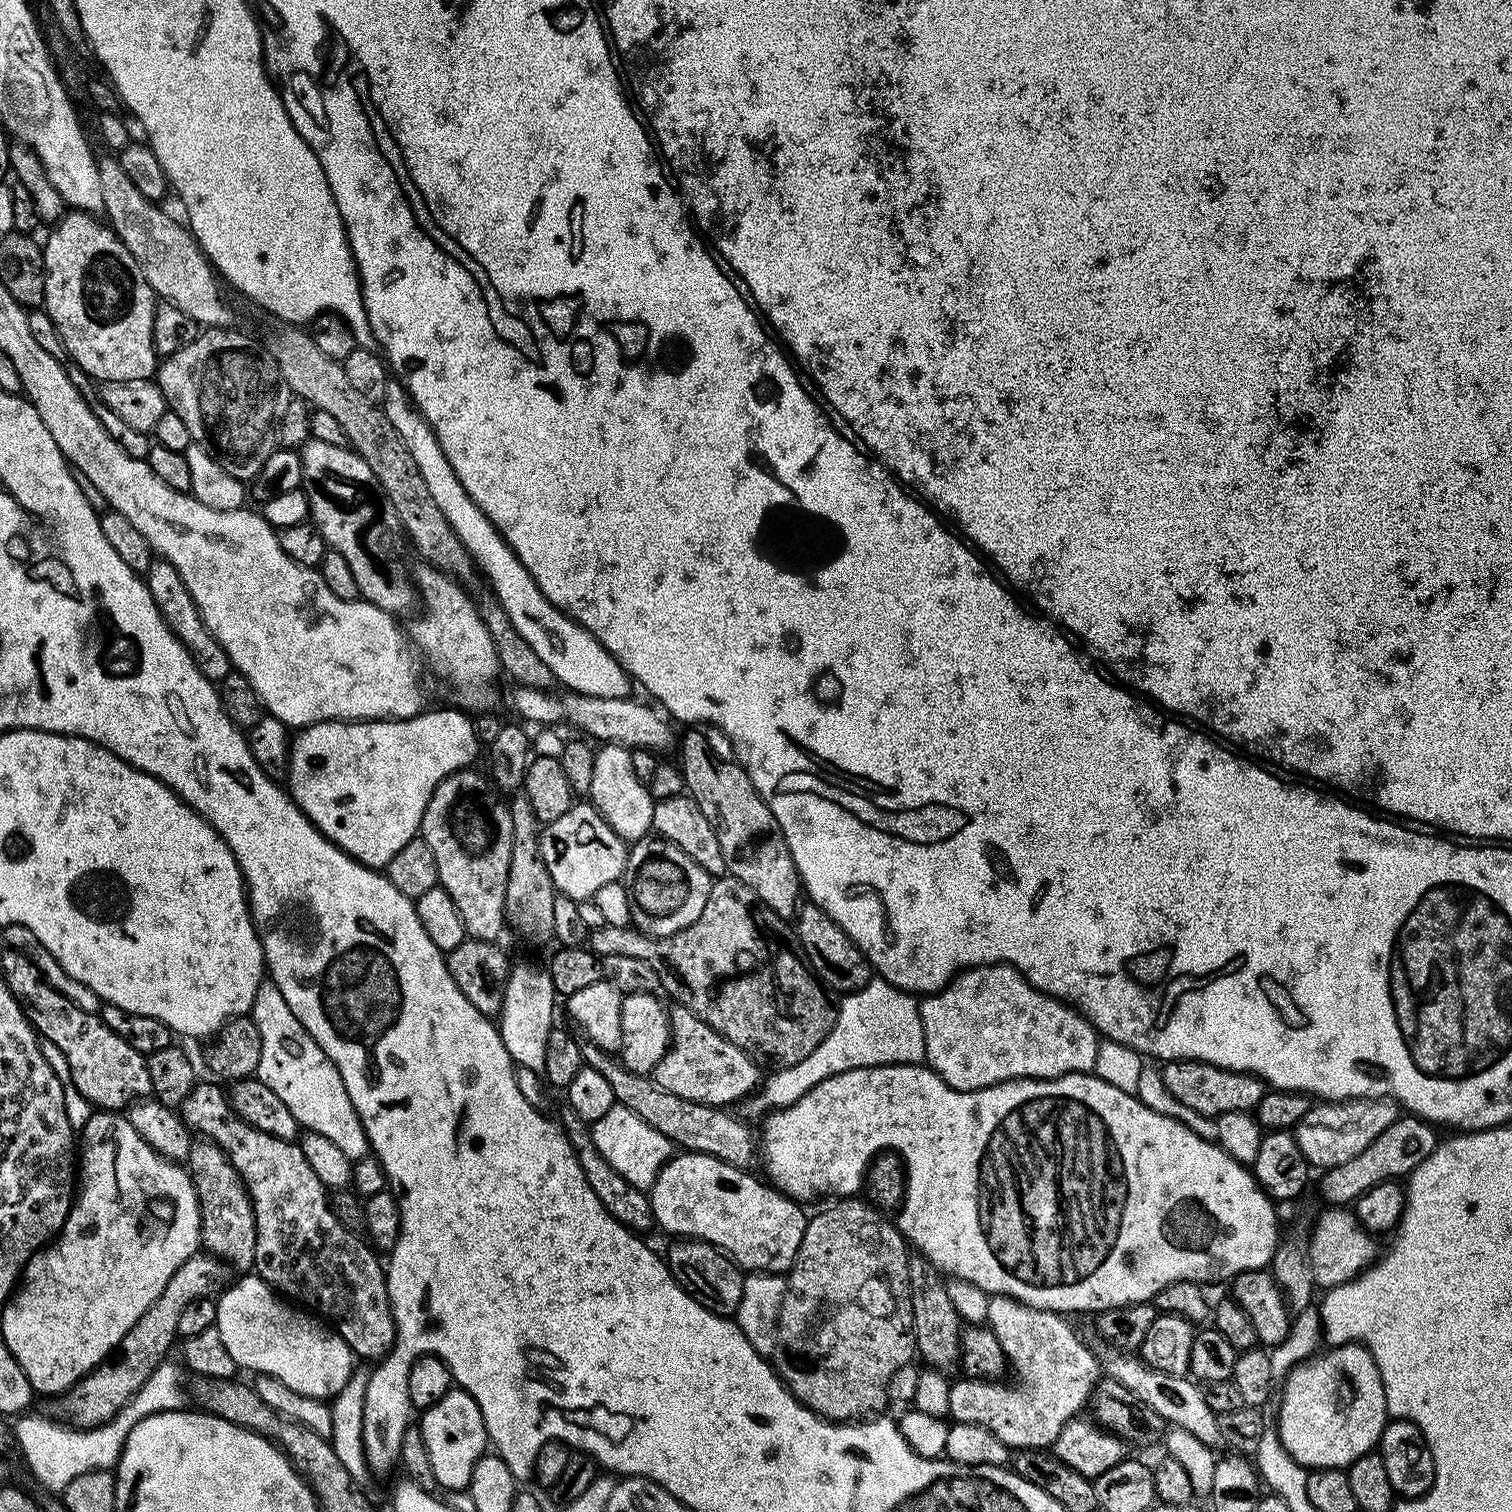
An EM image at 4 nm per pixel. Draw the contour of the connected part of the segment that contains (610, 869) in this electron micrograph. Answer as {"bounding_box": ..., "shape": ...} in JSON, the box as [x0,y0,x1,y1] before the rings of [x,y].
{"bounding_box":[539,802,629,902],"shape":[[[590,802],[573,803],[562,818],[539,829],[540,858],[549,871],[555,891],[577,902],[591,900],[606,882],[617,882],[624,875],[629,845],[598,814]]]}

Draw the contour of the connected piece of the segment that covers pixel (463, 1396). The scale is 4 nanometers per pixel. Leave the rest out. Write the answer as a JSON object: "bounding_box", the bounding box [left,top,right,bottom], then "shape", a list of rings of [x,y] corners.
{"bounding_box":[418,1390,490,1489],"shape":[[[450,1390],[437,1404],[423,1409],[421,1416],[424,1417],[418,1421],[418,1427],[430,1454],[437,1485],[441,1489],[467,1489],[474,1466],[490,1444],[478,1402],[466,1391]]]}

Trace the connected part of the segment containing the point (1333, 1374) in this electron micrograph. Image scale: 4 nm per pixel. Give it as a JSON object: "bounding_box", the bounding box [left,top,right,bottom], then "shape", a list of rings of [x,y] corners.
{"bounding_box":[1274,1344,1390,1470],"shape":[[[1337,1344],[1327,1350],[1329,1352],[1325,1356],[1316,1354],[1311,1359],[1296,1364],[1290,1372],[1292,1385],[1284,1389],[1281,1387],[1278,1392],[1280,1409],[1276,1412],[1274,1431],[1284,1449],[1305,1470],[1317,1468],[1347,1470],[1355,1460],[1362,1458],[1379,1445],[1380,1435],[1383,1434],[1390,1419],[1382,1374],[1378,1374],[1378,1366],[1370,1350],[1363,1344]]]}

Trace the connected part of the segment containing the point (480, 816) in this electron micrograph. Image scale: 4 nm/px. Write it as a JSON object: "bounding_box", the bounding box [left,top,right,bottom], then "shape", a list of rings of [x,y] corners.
{"bounding_box":[419,768,514,941],"shape":[[[464,768],[460,772],[450,774],[442,782],[438,782],[438,786],[434,790],[434,794],[430,794],[430,802],[426,806],[426,810],[422,814],[422,822],[420,823],[419,835],[426,842],[426,846],[430,846],[430,850],[434,850],[434,858],[438,862],[438,878],[440,879],[439,887],[446,890],[446,894],[450,894],[450,898],[454,898],[454,906],[458,906],[458,914],[464,923],[464,931],[473,940],[490,940],[499,941],[500,935],[506,931],[506,921],[504,915],[504,903],[506,902],[506,886],[507,875],[510,874],[511,847],[514,846],[514,824],[511,821],[511,810],[509,805],[502,799],[499,791],[493,790],[494,785],[483,771],[476,772],[472,768]]]}

